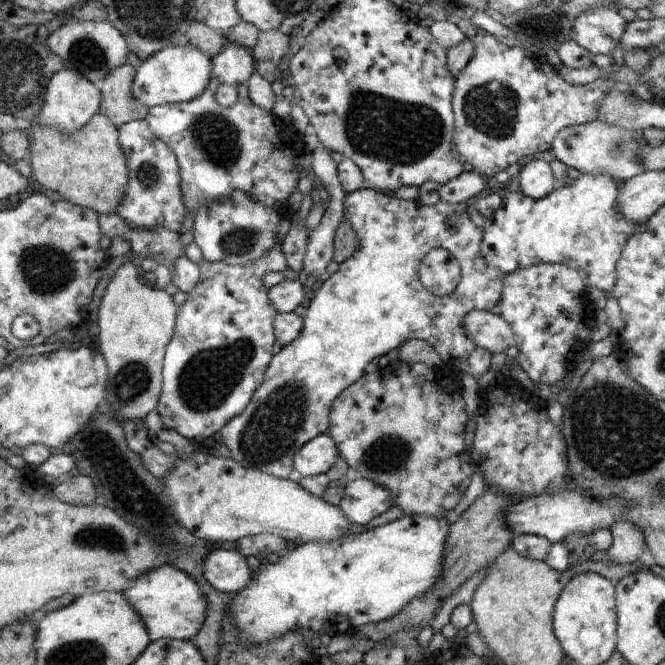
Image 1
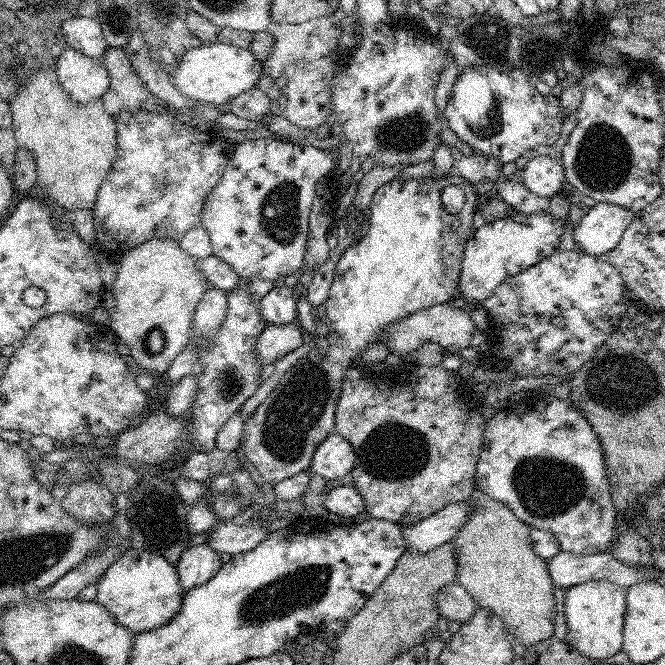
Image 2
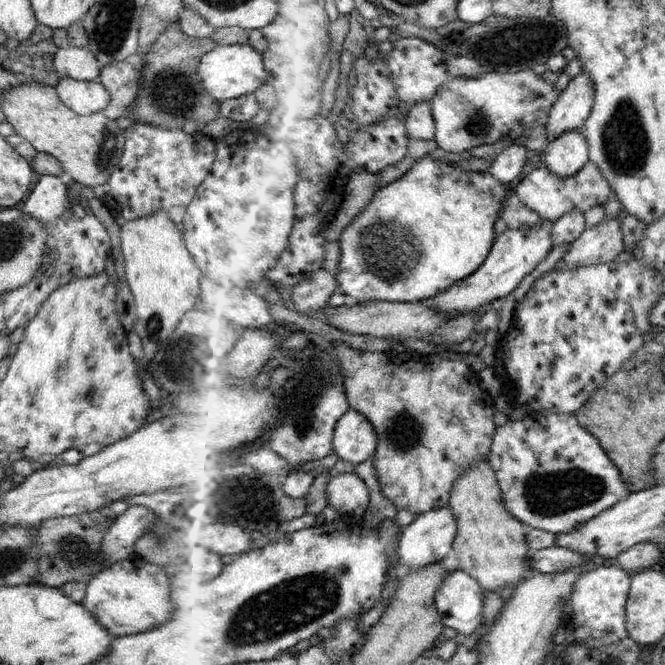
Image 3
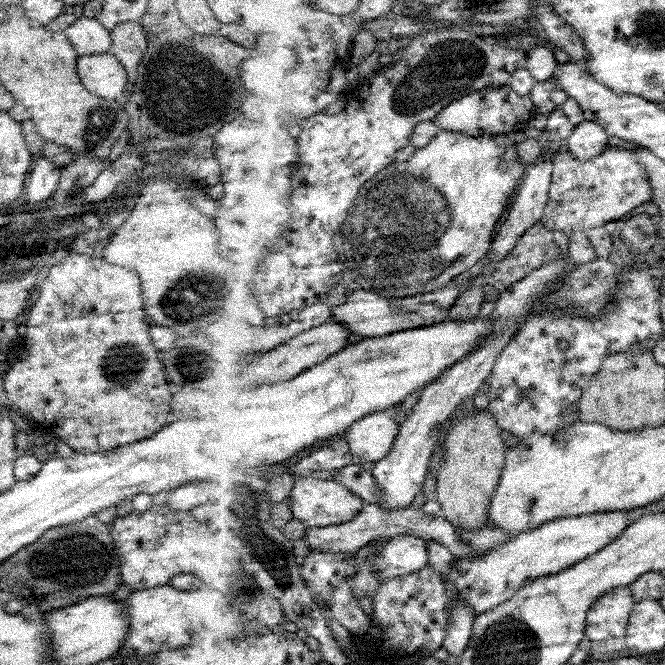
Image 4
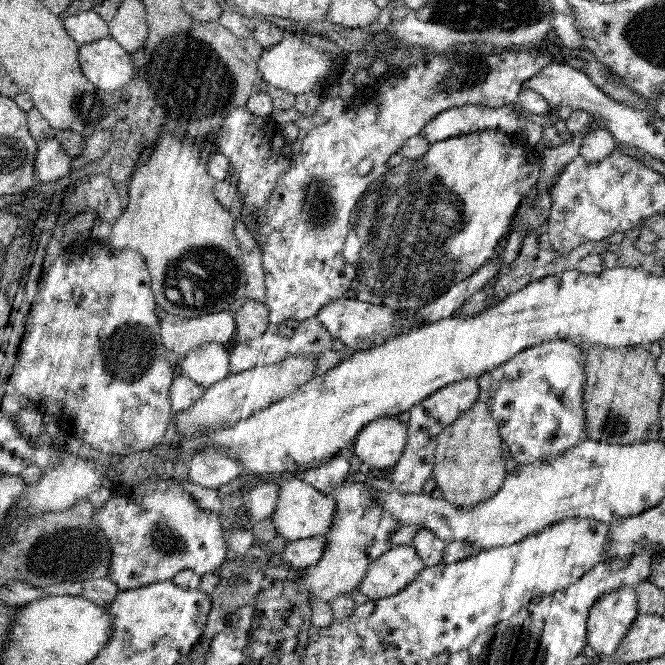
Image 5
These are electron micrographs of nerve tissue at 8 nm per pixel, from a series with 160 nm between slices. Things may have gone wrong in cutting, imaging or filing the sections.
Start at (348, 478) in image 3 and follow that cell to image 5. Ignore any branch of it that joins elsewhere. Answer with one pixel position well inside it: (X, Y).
(302, 512)

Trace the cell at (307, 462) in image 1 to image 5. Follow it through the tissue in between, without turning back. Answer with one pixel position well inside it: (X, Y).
(382, 443)

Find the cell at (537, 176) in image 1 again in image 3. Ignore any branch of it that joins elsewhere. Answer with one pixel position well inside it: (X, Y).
(566, 155)

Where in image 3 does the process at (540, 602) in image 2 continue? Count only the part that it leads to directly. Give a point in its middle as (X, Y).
(491, 544)

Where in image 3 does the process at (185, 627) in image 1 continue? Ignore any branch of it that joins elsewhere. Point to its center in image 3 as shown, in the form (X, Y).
(131, 597)

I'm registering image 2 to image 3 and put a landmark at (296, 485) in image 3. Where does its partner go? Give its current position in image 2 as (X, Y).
(283, 492)

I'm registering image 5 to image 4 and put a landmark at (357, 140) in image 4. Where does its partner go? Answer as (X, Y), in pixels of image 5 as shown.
(356, 149)

